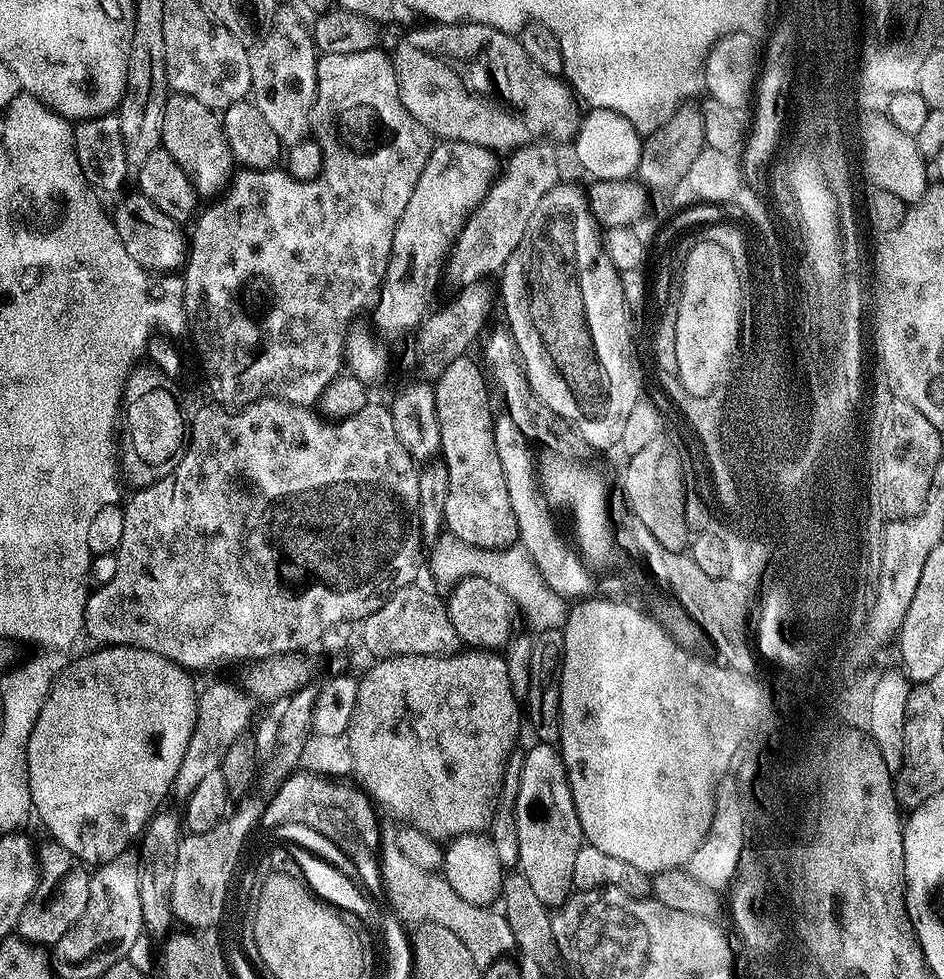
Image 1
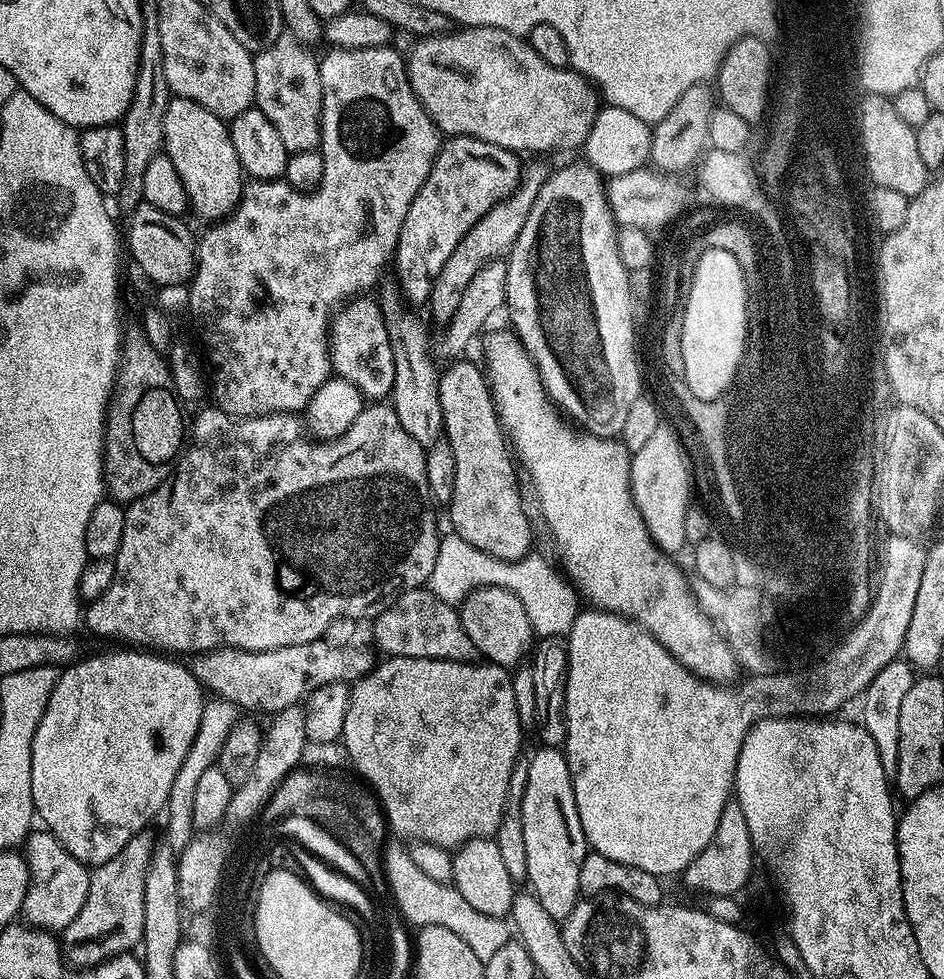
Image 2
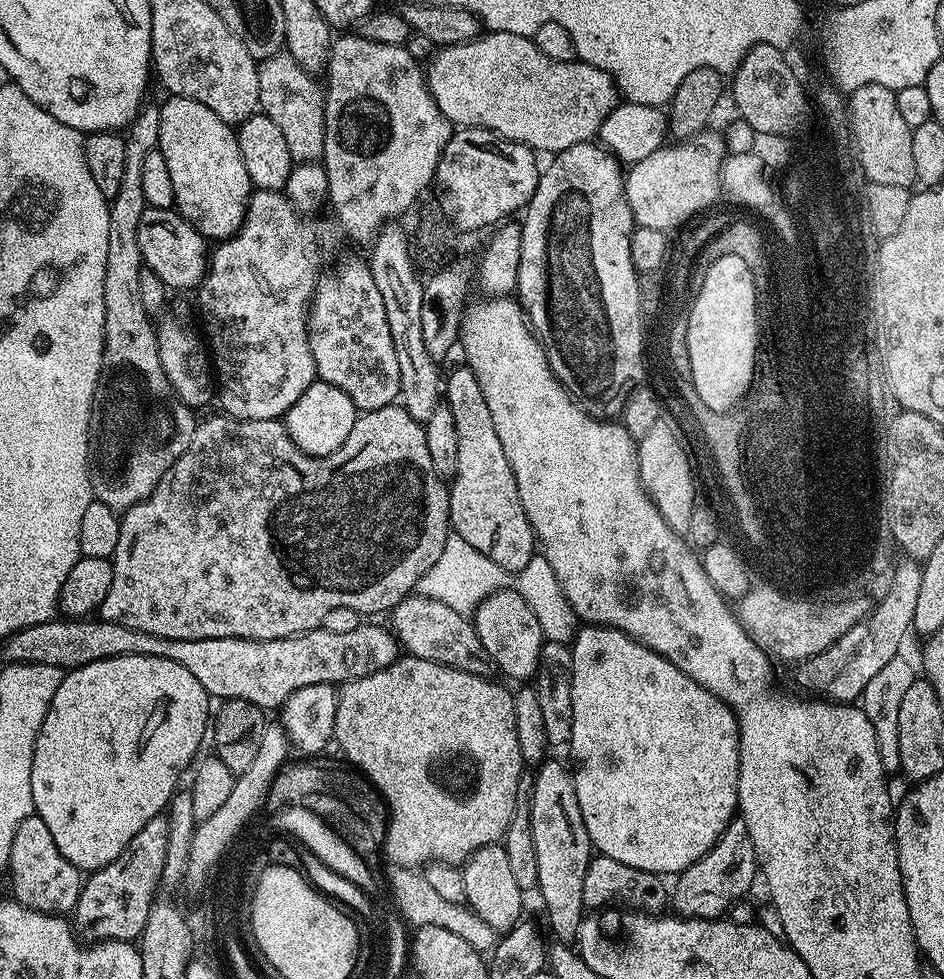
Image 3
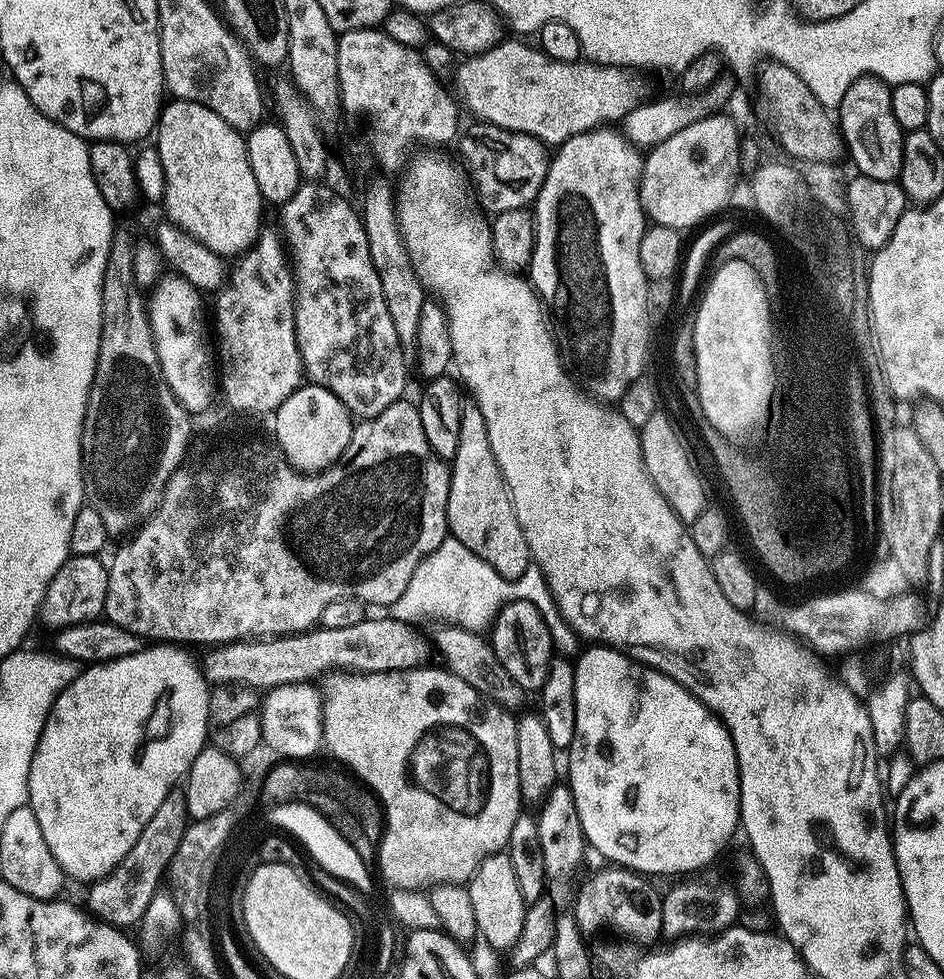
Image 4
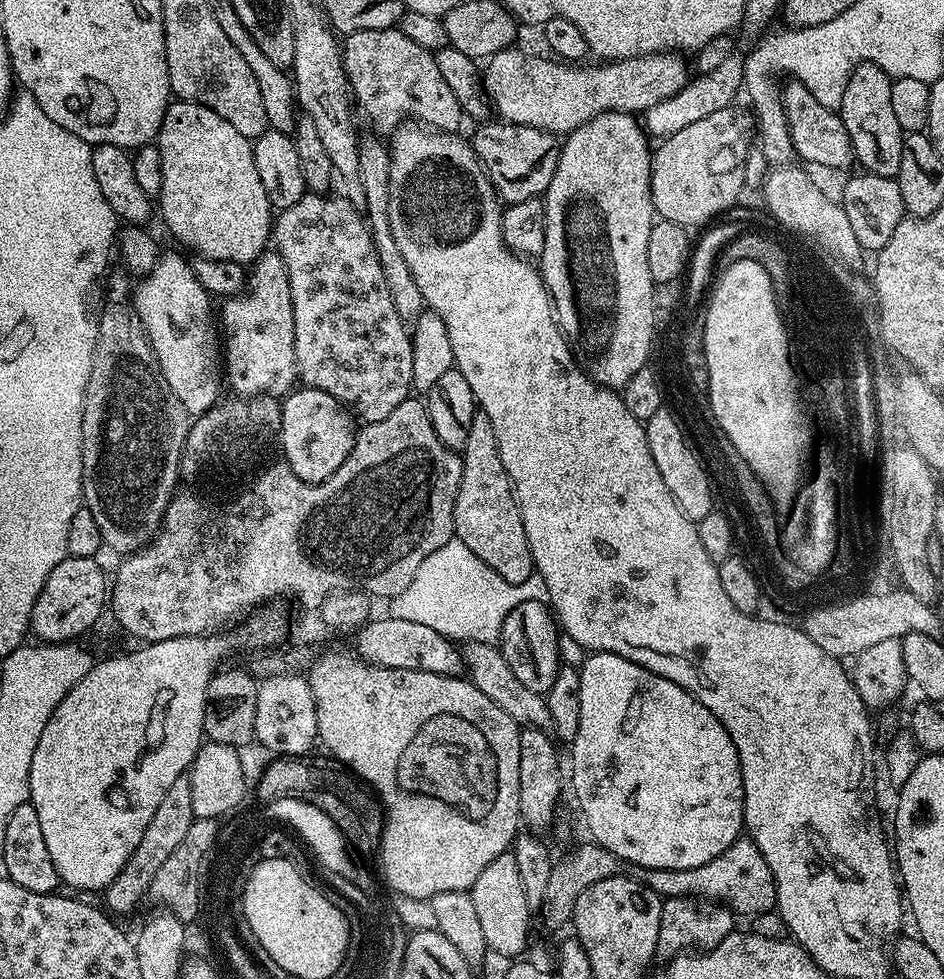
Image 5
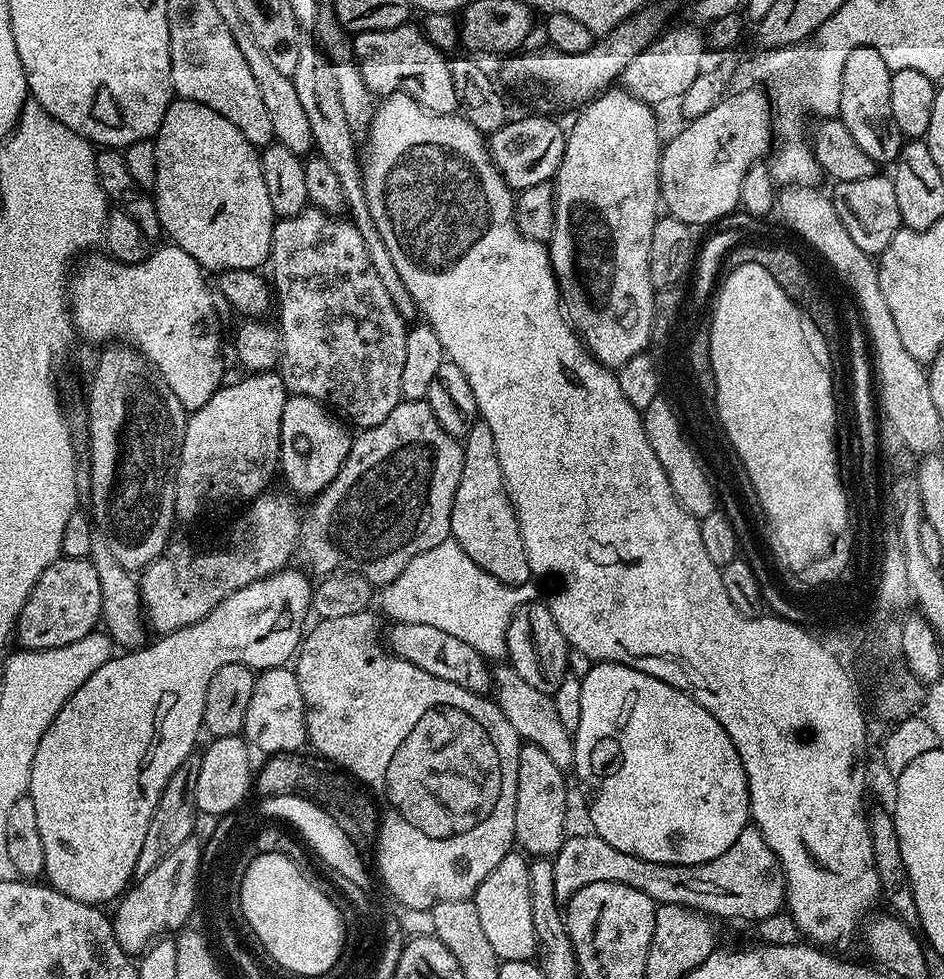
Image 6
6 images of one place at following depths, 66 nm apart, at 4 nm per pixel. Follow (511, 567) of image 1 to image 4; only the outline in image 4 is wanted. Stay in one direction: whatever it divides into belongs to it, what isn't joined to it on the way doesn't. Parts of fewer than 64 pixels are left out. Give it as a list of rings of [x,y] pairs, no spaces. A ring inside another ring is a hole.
[[[450,534],[442,542],[442,546],[438,546],[438,550],[434,550],[418,564],[418,570],[414,570],[406,590],[402,590],[402,598],[390,605],[390,615],[394,620],[405,622],[414,621],[415,616],[438,616],[439,621],[457,624],[471,632],[480,632],[489,627],[497,612],[511,600],[525,600],[539,610],[550,630],[552,647],[557,653],[568,658],[577,655],[576,631],[560,613],[560,607],[540,568],[529,566],[526,574],[522,574],[517,580],[507,580],[502,578],[502,574],[498,574],[498,570],[494,570],[494,566],[482,562],[482,558],[474,554],[474,550],[466,550],[466,546],[462,546],[462,542],[458,542]]]

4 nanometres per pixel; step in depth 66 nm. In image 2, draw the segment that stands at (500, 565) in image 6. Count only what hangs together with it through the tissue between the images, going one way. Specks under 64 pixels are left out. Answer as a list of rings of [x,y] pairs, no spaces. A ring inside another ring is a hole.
[[[456,358],[447,365],[448,369],[443,369],[440,372],[440,385],[438,386],[438,402],[442,406],[442,422],[444,427],[442,429],[442,436],[446,443],[450,446],[450,450],[454,456],[454,494],[452,495],[452,503],[450,511],[452,511],[452,524],[454,527],[455,535],[461,536],[466,542],[470,542],[470,546],[478,546],[478,550],[482,550],[486,554],[490,554],[494,558],[502,558],[503,560],[520,560],[524,556],[529,555],[532,544],[532,534],[528,526],[528,518],[524,514],[522,504],[520,502],[520,494],[516,486],[516,476],[513,473],[514,468],[510,456],[509,447],[506,445],[506,436],[502,431],[500,416],[496,413],[496,403],[492,401],[492,385],[488,382],[485,369],[479,363],[475,364],[474,361],[468,360],[469,358]]]

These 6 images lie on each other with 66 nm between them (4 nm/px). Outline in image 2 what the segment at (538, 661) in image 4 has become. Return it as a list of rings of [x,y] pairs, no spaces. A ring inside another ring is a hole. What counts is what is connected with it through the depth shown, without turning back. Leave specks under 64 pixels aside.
[[[502,586],[473,588],[460,601],[458,611],[462,630],[466,630],[466,638],[470,638],[477,653],[485,661],[501,664],[502,667],[512,670],[523,661],[520,659],[524,655],[524,659],[529,655],[534,644],[532,623],[522,602],[510,590]]]

